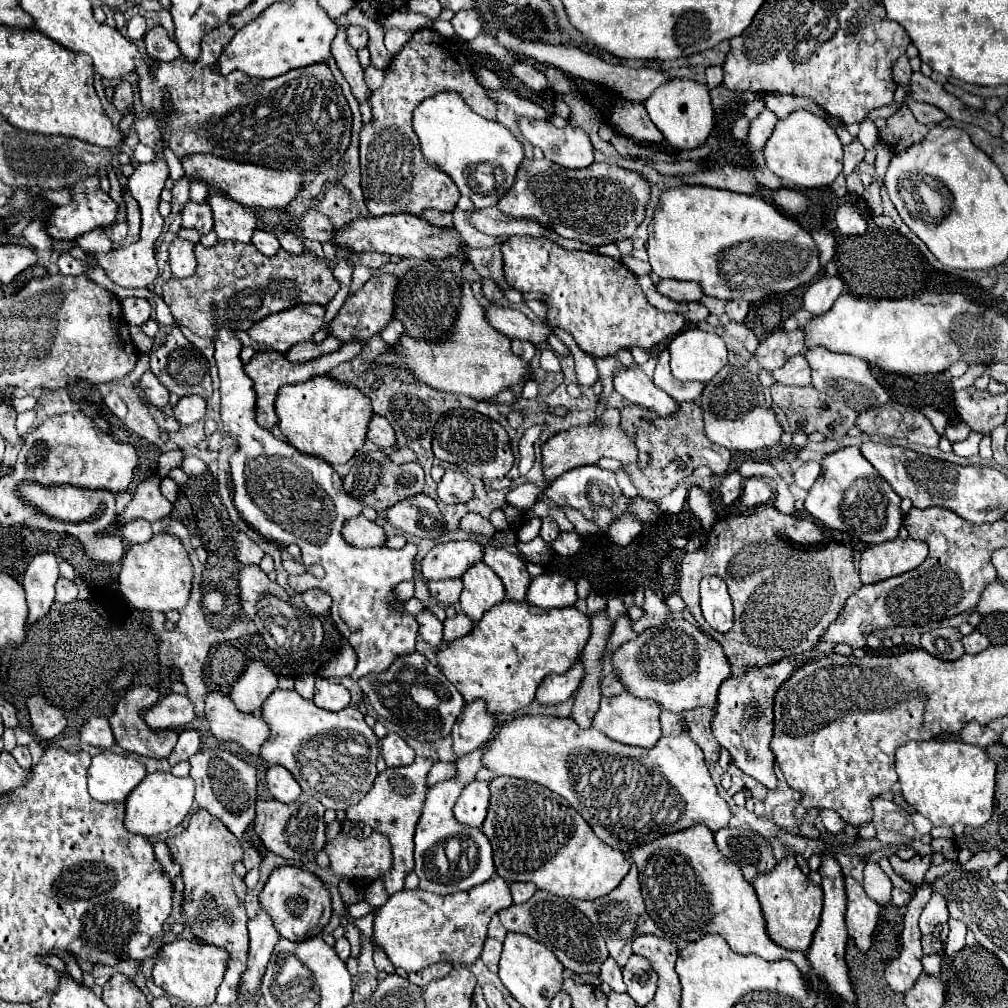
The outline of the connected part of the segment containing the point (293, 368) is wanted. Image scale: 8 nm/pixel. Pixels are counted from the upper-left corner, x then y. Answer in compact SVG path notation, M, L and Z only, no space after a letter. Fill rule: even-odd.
M348 342L348 344L342 344L336 352L330 352L330 354L324 354L324 356L318 356L316 360L312 362L302 362L302 364L290 364L282 352L256 352L252 356L252 360L246 364L246 374L254 380L254 390L258 394L258 408L256 408L256 422L262 426L262 428L274 428L278 424L278 418L276 418L276 412L274 412L274 402L276 402L276 394L278 394L278 388L284 386L284 384L296 384L296 382L306 382L310 380L312 376L322 376L326 374L330 368L354 358L358 352L362 350L362 342Z

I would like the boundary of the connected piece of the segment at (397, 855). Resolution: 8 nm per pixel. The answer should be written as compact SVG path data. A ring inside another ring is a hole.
M416 756L416 760L410 766L400 768L388 768L386 772L378 774L372 790L366 794L360 804L352 806L346 816L352 822L362 820L364 824L372 826L374 832L384 834L392 844L392 868L388 874L384 874L380 880L384 882L384 888L388 894L396 894L404 890L404 878L414 870L414 828L422 814L422 802L426 798L426 776L432 768L430 758Z

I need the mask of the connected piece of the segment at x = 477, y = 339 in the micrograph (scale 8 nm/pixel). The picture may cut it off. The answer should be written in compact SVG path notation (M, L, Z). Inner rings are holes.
M466 280L462 292L464 302L460 304L458 320L454 322L452 334L444 338L444 342L422 342L402 334L400 344L390 348L390 352L386 352L380 362L404 364L420 382L432 386L434 390L466 394L470 398L482 400L508 390L510 384L520 382L526 374L526 362L514 356L510 350L510 340L488 324L486 310L478 304Z

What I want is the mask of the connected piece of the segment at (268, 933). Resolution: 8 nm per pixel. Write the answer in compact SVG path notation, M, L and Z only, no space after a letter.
M258 910L258 914L248 920L248 932L250 932L250 954L248 954L248 970L242 976L240 992L244 994L256 994L258 984L264 976L266 964L270 960L270 954L280 938L276 932L272 918L264 912Z

